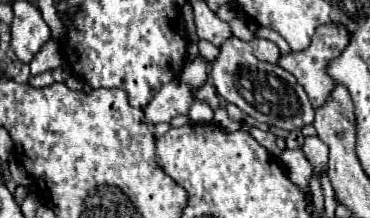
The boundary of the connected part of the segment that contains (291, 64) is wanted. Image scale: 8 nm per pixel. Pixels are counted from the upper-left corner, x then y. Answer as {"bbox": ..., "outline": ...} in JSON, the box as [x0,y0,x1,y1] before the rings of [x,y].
{"bbox":[279,26,349,108],"outline":[[[319,26],[319,30],[315,32],[311,46],[307,50],[291,52],[287,56],[281,56],[281,60],[279,60],[279,66],[283,66],[287,72],[291,72],[297,78],[297,82],[305,88],[305,92],[311,98],[311,104],[315,108],[323,106],[323,102],[327,100],[327,94],[331,94],[331,90],[335,86],[333,78],[327,74],[327,62],[331,58],[339,56],[343,52],[343,48],[347,46],[347,42],[349,42],[349,34],[347,34],[347,30],[343,30],[343,26]]]}

